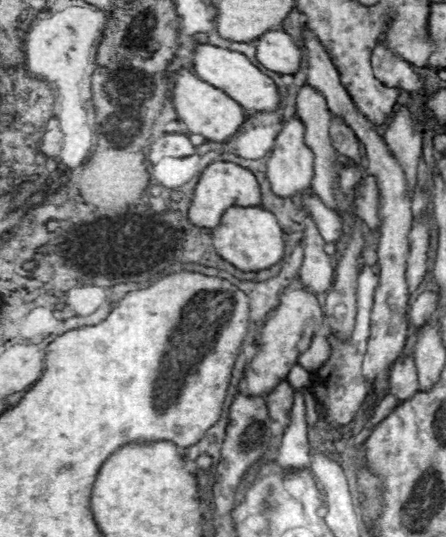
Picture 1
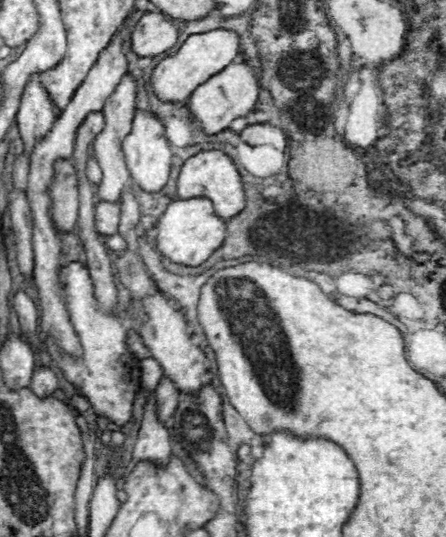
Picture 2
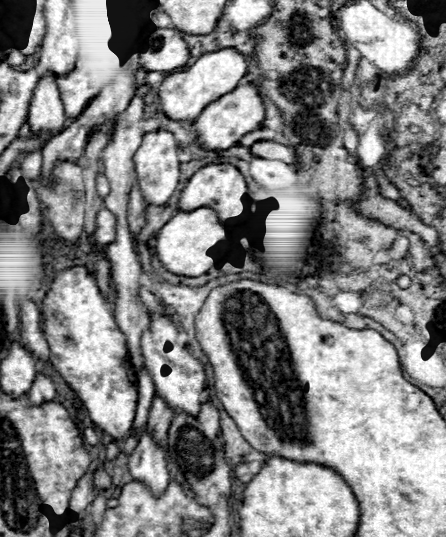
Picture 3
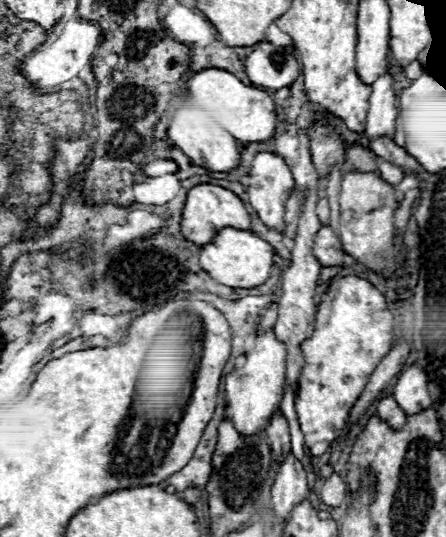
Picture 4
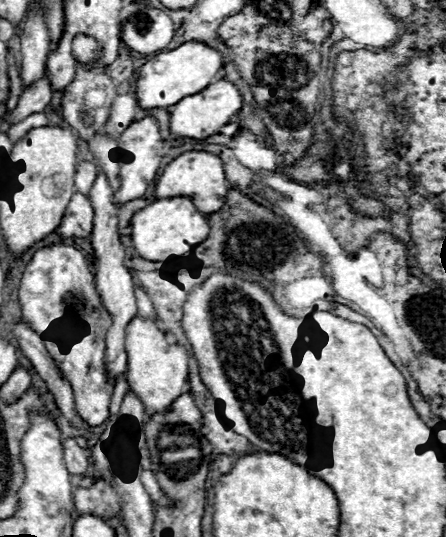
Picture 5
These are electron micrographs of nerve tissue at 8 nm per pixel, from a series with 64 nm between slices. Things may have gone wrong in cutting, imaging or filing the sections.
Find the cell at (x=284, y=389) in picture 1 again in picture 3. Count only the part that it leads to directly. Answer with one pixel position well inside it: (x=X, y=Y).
(x=160, y=418)

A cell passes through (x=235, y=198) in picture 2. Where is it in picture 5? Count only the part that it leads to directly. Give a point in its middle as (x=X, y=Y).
(x=200, y=175)

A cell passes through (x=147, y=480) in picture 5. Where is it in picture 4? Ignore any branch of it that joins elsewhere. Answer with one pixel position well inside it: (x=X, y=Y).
(x=252, y=536)

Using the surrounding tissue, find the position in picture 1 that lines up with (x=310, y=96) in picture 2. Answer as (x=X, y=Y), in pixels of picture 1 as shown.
(x=127, y=111)

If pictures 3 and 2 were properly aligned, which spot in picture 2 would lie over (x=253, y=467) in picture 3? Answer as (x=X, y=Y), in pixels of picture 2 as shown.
(x=257, y=453)

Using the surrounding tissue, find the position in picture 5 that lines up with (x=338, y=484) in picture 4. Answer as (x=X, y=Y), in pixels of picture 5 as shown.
(x=71, y=449)

